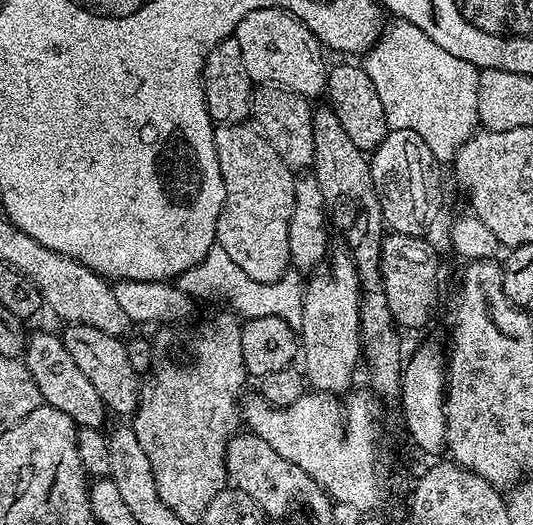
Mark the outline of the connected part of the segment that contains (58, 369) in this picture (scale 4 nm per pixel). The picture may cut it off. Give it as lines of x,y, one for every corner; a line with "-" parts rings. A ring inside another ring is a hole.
54,333
28,334
23,360
27,371
31,371
31,379
35,379
35,387
39,387
39,395
44,404
55,407
55,411
63,411
82,429
101,429
104,426
107,410
103,399
99,399
99,391
87,380
87,375
79,371
75,359
63,347
60,336

